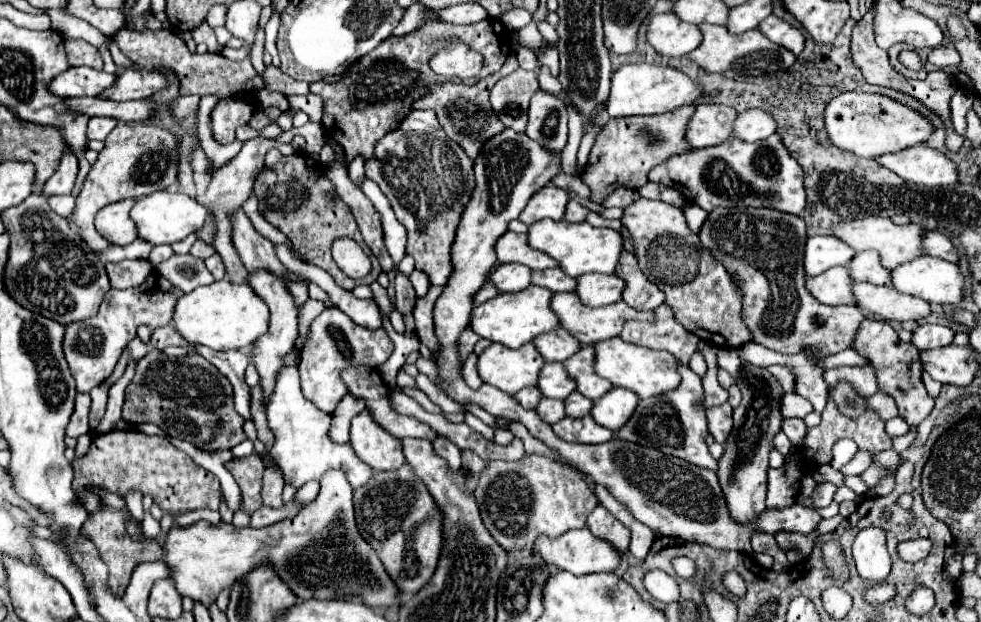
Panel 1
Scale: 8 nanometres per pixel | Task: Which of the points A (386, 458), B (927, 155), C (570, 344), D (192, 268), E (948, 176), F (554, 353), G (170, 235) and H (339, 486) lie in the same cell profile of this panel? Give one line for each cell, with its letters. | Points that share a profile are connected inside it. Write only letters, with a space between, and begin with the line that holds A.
A
B E
C F
D
G
H

